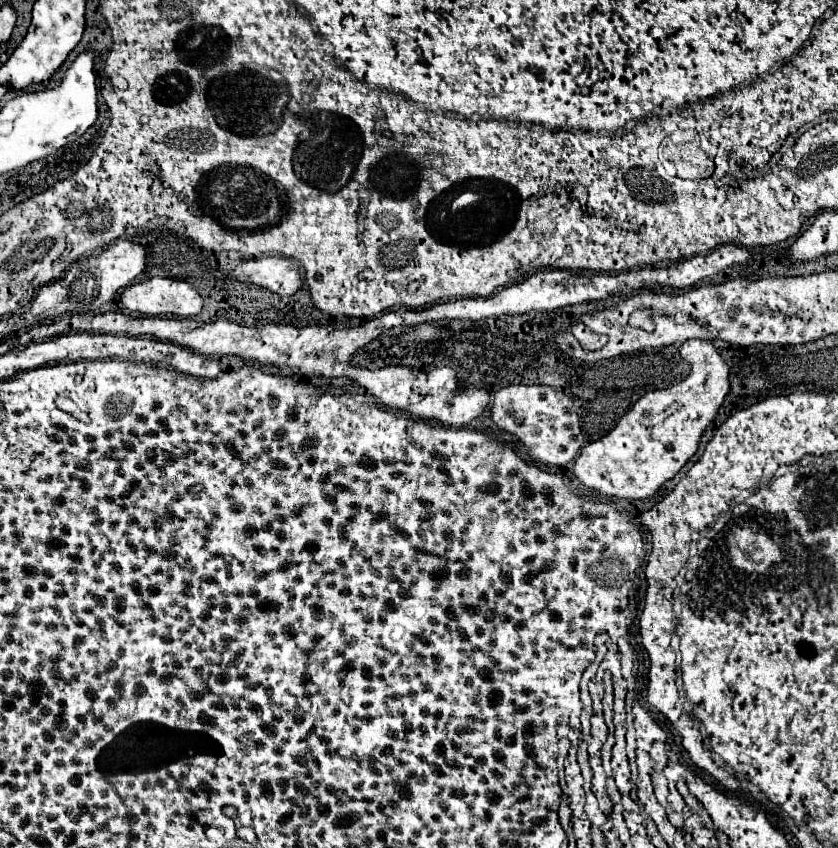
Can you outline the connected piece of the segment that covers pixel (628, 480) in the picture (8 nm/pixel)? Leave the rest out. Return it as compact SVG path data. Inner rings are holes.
M700 338L682 344L682 358L692 366L687 377L676 386L642 396L610 434L582 448L574 476L586 488L626 500L650 498L696 454L704 430L716 418L730 390L728 368L724 364L724 376L720 376L724 360L708 340Z

